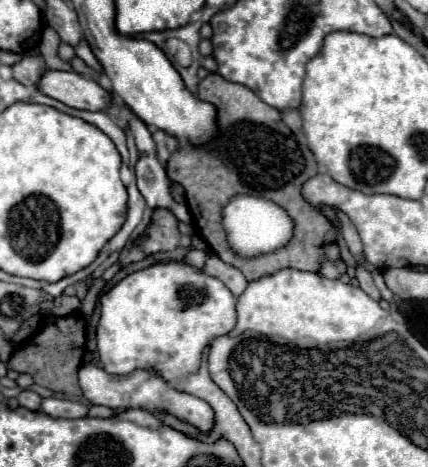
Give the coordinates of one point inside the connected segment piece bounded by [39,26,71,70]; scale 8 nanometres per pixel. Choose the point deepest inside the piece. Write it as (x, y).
(50, 41)

